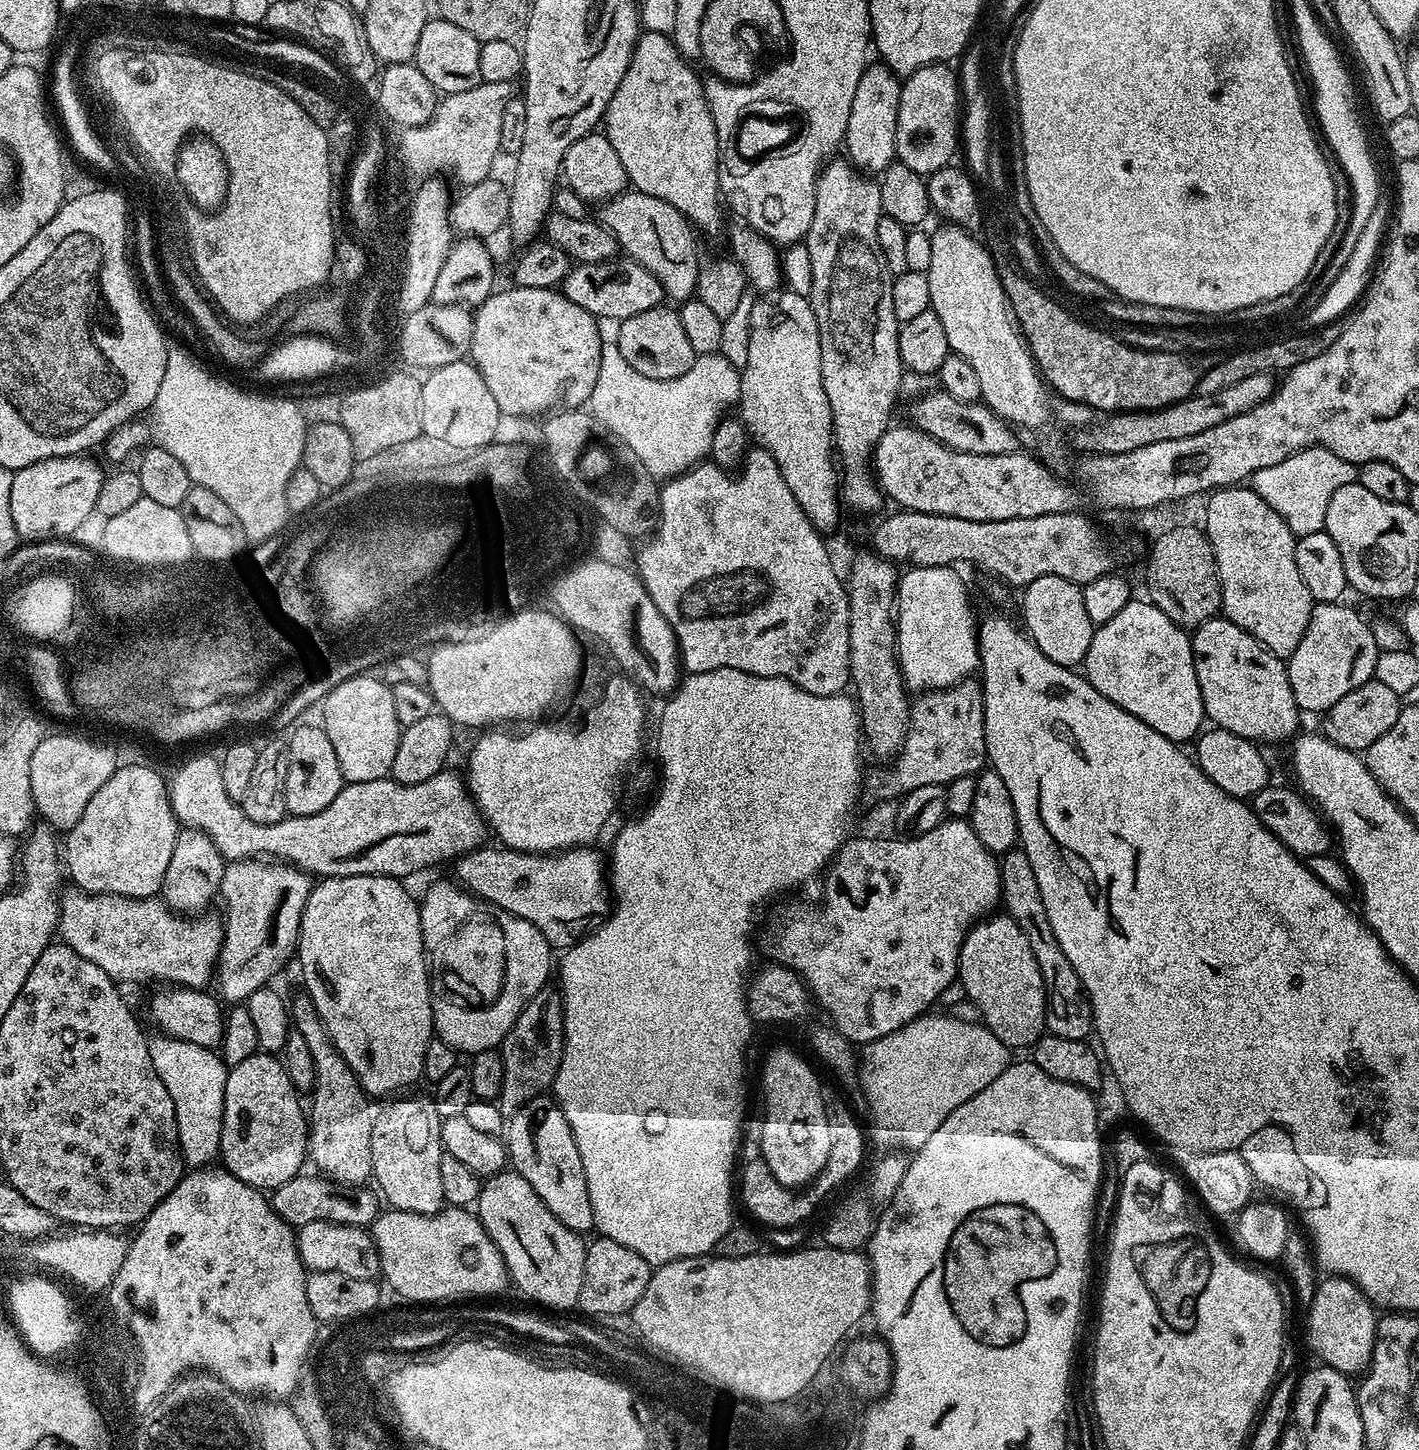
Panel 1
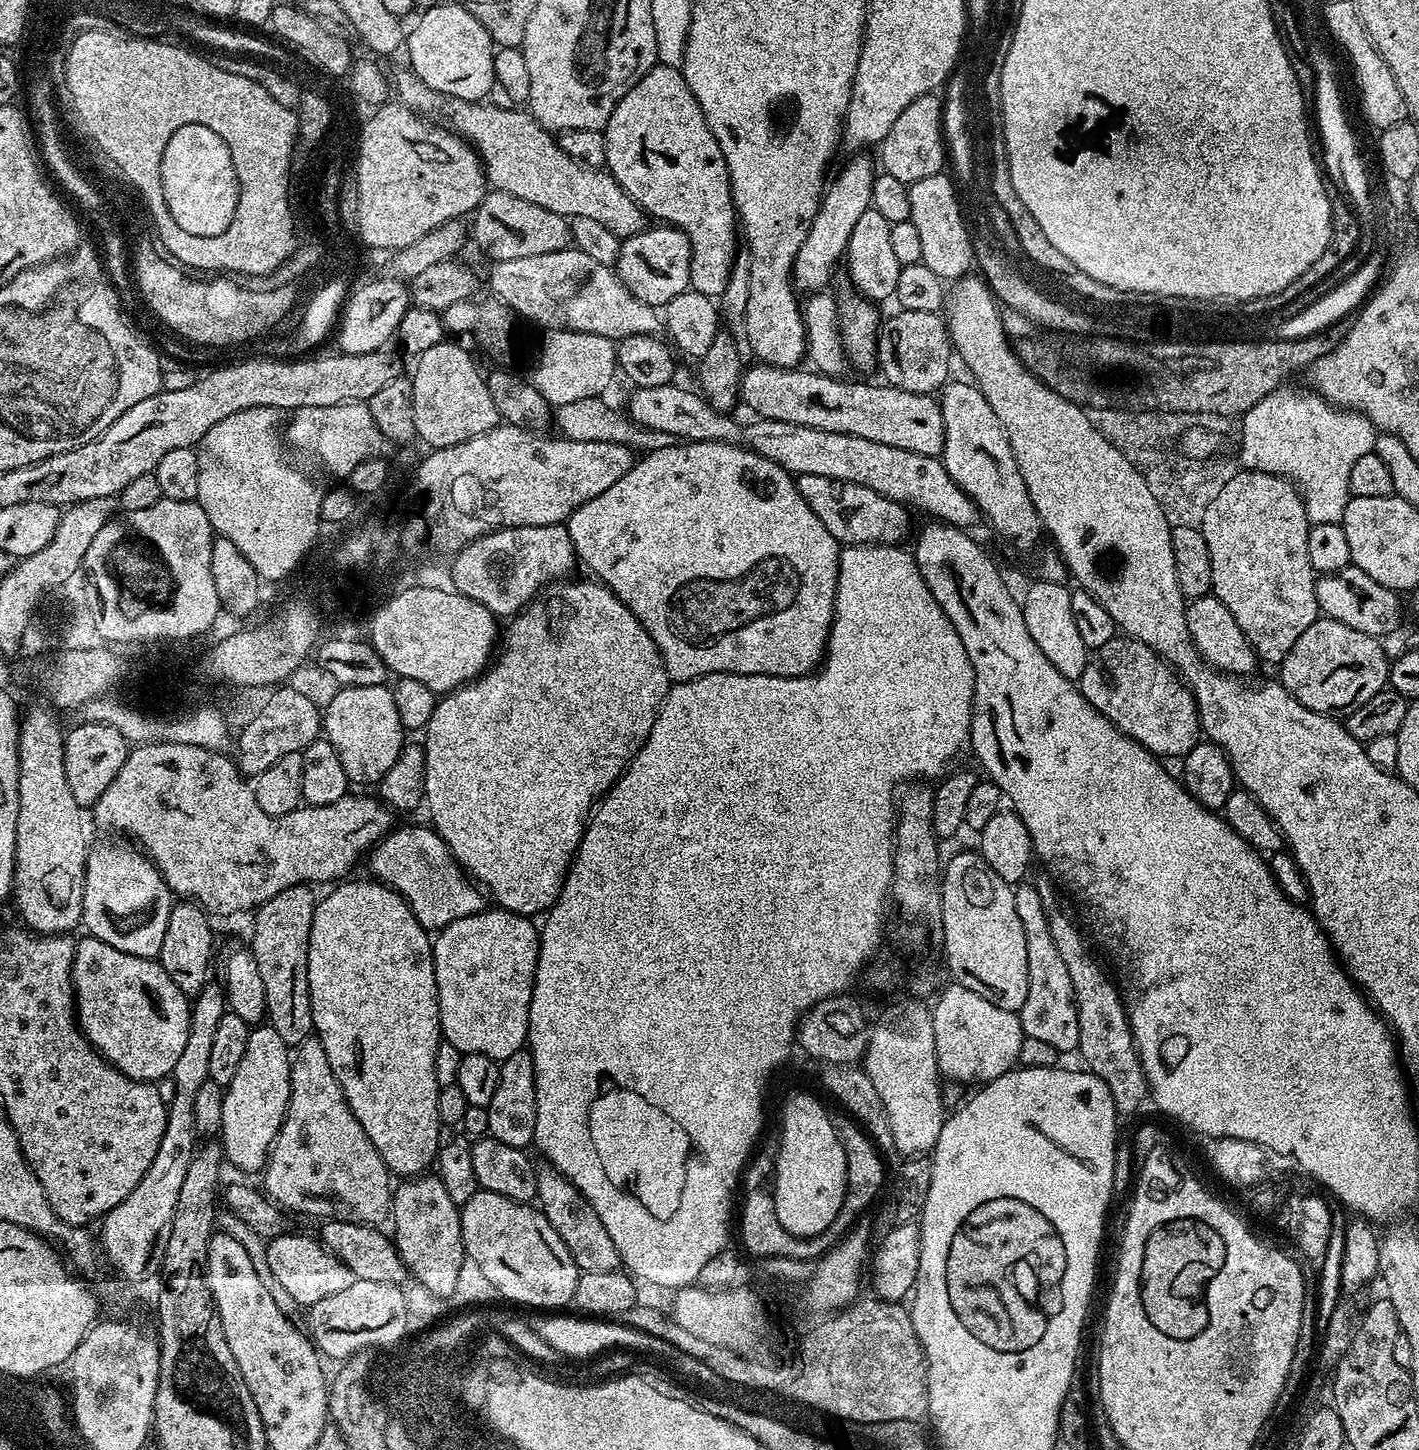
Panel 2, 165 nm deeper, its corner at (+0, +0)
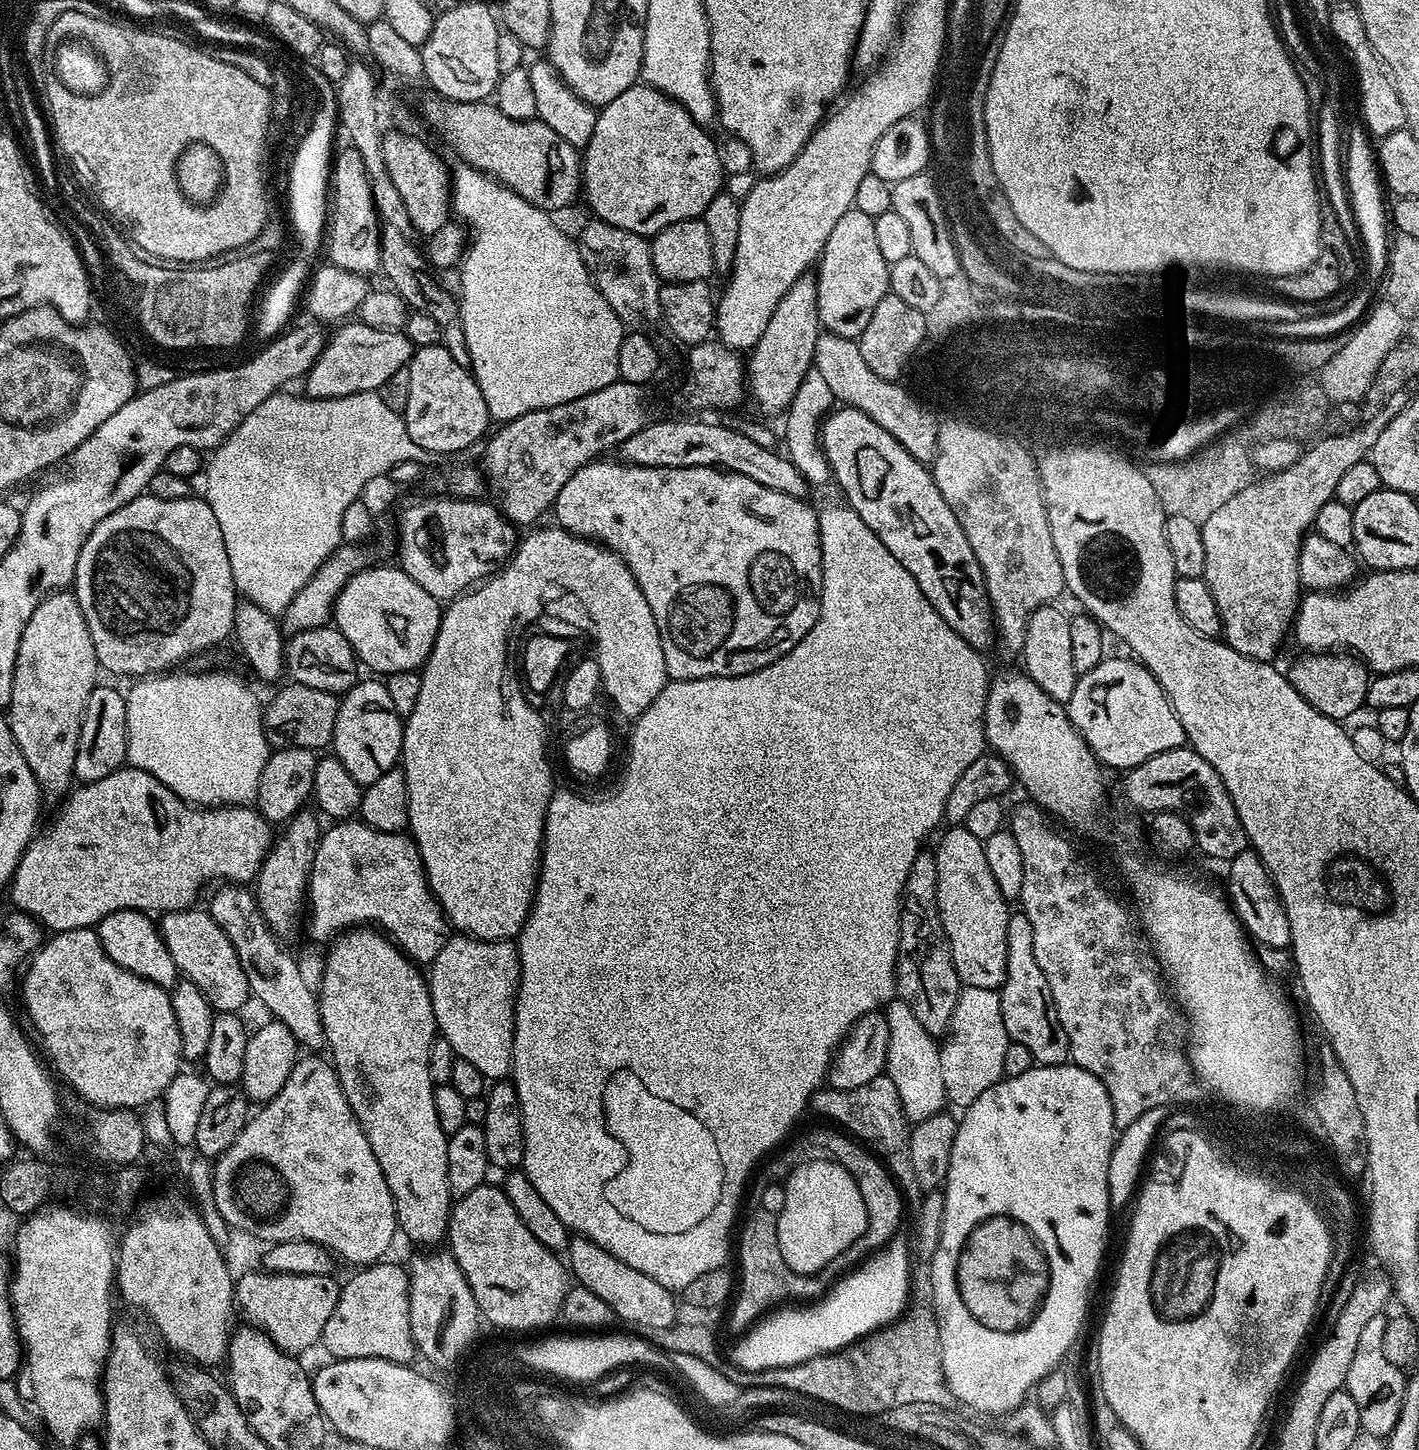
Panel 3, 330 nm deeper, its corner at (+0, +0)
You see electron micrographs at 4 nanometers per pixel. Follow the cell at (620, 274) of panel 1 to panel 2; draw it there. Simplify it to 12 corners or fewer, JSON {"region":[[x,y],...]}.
{"region":[[682,229],[621,239],[614,271],[658,310],[692,283]]}

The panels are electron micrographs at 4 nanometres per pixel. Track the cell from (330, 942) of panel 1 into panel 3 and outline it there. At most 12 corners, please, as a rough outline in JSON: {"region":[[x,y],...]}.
{"region":[[372,926],[327,945],[324,1044],[420,1246],[448,1234],[425,973]]}

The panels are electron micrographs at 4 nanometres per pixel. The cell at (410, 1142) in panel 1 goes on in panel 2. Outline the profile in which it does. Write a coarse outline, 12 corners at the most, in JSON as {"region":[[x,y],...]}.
{"region":[[439,1175],[397,1183],[390,1224],[411,1279],[455,1297],[460,1208]]}

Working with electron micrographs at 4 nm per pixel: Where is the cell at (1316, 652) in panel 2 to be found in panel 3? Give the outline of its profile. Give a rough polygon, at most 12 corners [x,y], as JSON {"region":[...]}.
{"region":[[1344,650],[1300,654],[1288,681],[1347,721],[1368,699],[1369,669]]}

